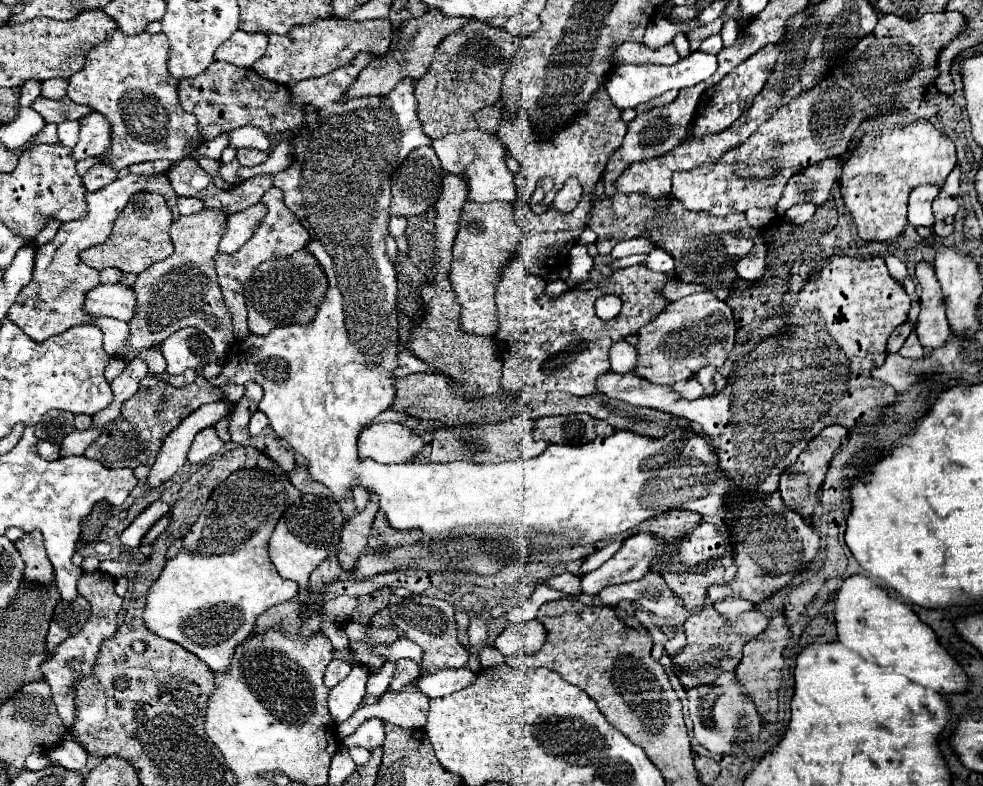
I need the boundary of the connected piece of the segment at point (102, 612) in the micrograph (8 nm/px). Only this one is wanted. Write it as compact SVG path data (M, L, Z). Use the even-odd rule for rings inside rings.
M102 570L82 572L82 576L78 580L78 594L90 602L90 610L92 610L90 618L86 620L86 624L82 626L82 630L78 634L74 634L68 640L64 640L42 662L44 680L50 684L50 688L52 688L52 700L56 704L56 708L58 708L60 718L64 720L64 724L68 728L74 722L74 684L80 678L86 678L90 674L90 670L94 668L94 660L98 656L98 648L100 648L102 640L106 640L106 636L112 636L116 632L116 628L118 628L116 616L118 616L120 606L122 606L122 598L114 594L114 578L108 576Z

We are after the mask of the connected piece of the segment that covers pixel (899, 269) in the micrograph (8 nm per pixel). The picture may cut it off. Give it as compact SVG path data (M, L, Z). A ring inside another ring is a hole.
M884 256L884 262L886 262L886 266L888 266L888 270L890 270L890 276L894 278L894 280L898 280L898 282L904 282L904 278L908 276L908 270L906 270L906 266L896 258L896 256Z

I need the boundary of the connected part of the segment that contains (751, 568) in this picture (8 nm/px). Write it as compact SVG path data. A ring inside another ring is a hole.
M360 52L360 54L356 54L352 58L352 62L348 66L342 66L342 68L336 68L330 74L324 74L324 76L318 76L318 78L308 78L308 80L302 80L302 82L296 82L296 84L288 86L292 106L300 106L300 108L312 110L310 112L312 118L306 118L304 128L300 128L298 134L292 138L292 164L286 170L282 170L278 174L272 174L272 186L276 186L276 188L280 188L284 192L284 204L296 214L300 224L310 234L310 244L306 246L306 252L310 252L318 260L320 268L324 270L324 274L328 278L328 290L324 294L324 300L320 302L314 320L310 320L308 324L290 324L290 326L284 326L284 328L274 328L266 336L248 334L246 338L236 340L236 344L232 346L232 354L234 354L232 360L226 360L224 366L222 366L222 372L216 378L208 380L208 382L212 386L224 386L228 382L232 382L232 384L246 384L250 380L260 384L262 390L264 390L264 396L262 396L262 400L258 404L258 410L268 416L270 426L274 428L274 432L282 440L286 440L294 452L302 454L308 460L312 478L322 482L336 498L346 498L346 494L352 490L352 486L356 482L362 484L368 492L374 492L376 496L380 496L380 510L388 516L392 528L400 528L400 530L418 528L418 530L422 530L426 534L444 534L444 536L458 534L458 537L474 536L487 540L504 540L504 542L510 545L513 545L516 542L514 540L520 539L522 535L523 542L527 542L527 538L532 542L532 552L554 552L554 550L558 550L562 546L570 546L572 542L574 544L594 544L594 542L598 542L598 540L602 540L606 536L626 532L628 528L638 526L640 522L652 518L658 512L672 510L672 508L682 508L682 510L692 510L692 512L698 512L698 514L704 514L704 516L706 514L720 516L722 520L730 522L736 528L738 546L736 546L736 558L734 560L736 560L738 572L736 572L736 576L728 584L718 584L718 586L710 586L708 588L706 596L712 602L720 600L722 596L734 594L734 596L742 596L744 600L748 600L752 604L758 604L758 602L766 600L768 596L772 596L774 592L778 592L780 588L784 588L786 584L790 584L792 578L798 576L808 566L808 562L814 560L814 556L818 552L820 540L818 540L818 536L814 536L814 530L812 530L810 522L806 522L798 512L788 508L782 502L782 496L780 496L778 490L774 494L770 494L770 496L758 496L754 500L754 506L742 508L740 514L728 514L726 512L726 498L732 496L732 484L730 484L726 472L718 464L718 448L712 442L708 442L704 436L698 436L696 432L690 432L690 430L676 428L676 430L670 430L668 434L664 434L662 438L650 438L650 436L642 436L642 434L628 432L628 430L616 430L608 438L596 438L594 442L588 442L588 444L582 444L582 446L548 444L548 448L540 456L536 456L536 458L530 458L530 460L510 460L510 462L500 462L500 464L474 464L474 462L450 462L450 464L434 464L434 462L430 462L428 464L428 462L422 462L422 470L408 470L408 464L392 464L392 466L384 464L382 466L382 464L376 464L372 460L358 460L358 456L356 456L356 438L358 438L358 434L362 432L362 428L366 424L370 424L380 412L388 410L388 406L392 404L392 400L394 400L392 378L394 378L394 368L398 368L398 360L396 360L396 354L398 354L398 320L396 320L396 292L398 292L398 286L396 286L396 270L394 270L392 262L388 260L386 244L384 244L384 240L388 236L388 220L390 220L390 212L388 212L388 206L390 206L390 174L396 170L398 160L404 160L414 148L430 146L432 144L432 140L428 136L424 136L422 126L418 124L418 118L416 118L418 102L414 98L414 82L412 80L400 80L396 84L396 88L388 96L382 96L382 98L372 96L372 98L344 100L344 96L346 96L346 92L348 92L348 88L352 84L352 78L358 78L358 74L362 70L360 66L370 62L370 60L366 60L366 56L368 56L368 52Z

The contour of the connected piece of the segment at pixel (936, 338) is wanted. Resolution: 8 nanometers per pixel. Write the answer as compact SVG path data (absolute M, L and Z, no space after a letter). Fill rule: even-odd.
M920 260L916 264L916 278L922 286L922 294L920 294L922 312L918 316L916 334L920 338L920 344L928 352L928 350L940 348L950 338L950 326L944 312L946 310L944 296L932 264L926 260Z

